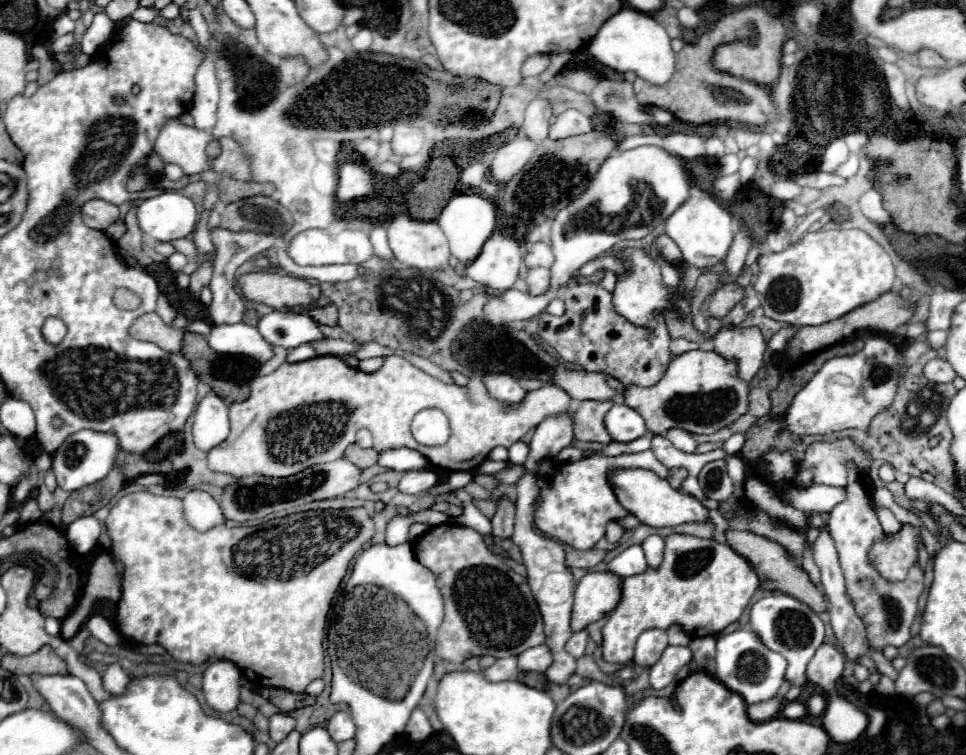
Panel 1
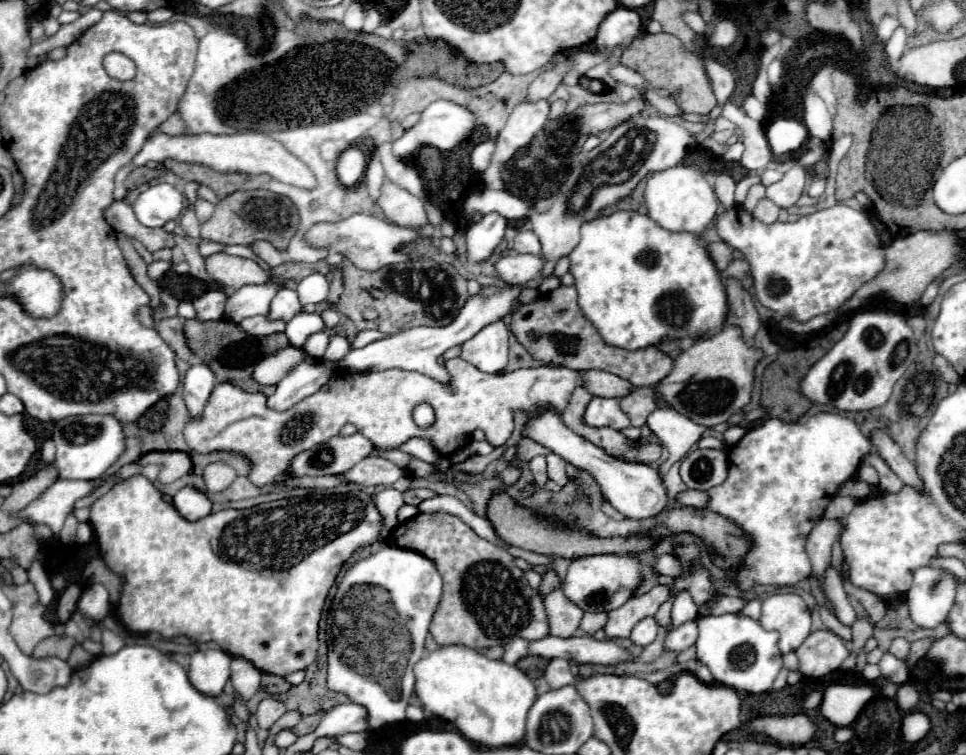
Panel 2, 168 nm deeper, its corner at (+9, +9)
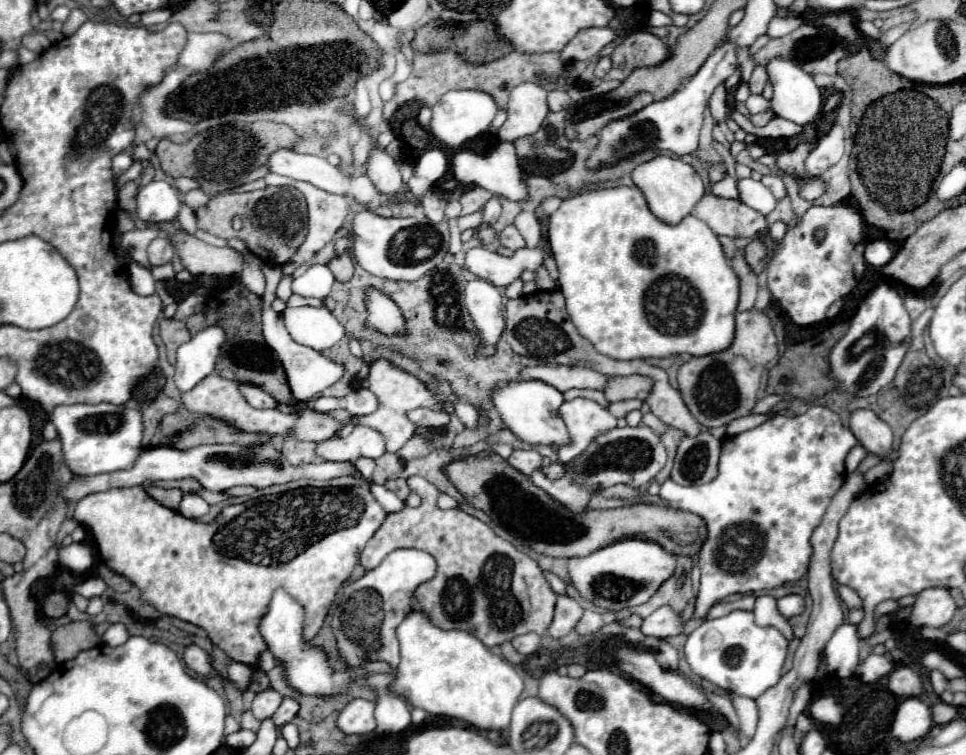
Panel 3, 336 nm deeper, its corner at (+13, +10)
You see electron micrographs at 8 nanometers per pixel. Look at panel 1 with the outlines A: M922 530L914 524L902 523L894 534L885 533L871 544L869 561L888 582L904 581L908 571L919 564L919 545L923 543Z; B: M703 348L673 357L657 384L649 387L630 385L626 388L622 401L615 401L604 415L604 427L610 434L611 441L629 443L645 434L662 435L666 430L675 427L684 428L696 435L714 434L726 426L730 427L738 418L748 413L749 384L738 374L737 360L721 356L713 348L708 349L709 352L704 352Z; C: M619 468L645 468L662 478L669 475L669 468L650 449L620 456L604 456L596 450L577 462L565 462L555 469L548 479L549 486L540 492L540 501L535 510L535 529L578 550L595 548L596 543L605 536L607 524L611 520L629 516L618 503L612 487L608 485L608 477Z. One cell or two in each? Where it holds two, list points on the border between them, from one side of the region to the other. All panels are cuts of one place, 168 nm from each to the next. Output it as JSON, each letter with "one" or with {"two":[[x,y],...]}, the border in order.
{"A":"one","B":{"two":[[621,401],[637,412],[649,433]]},"C":"one"}

